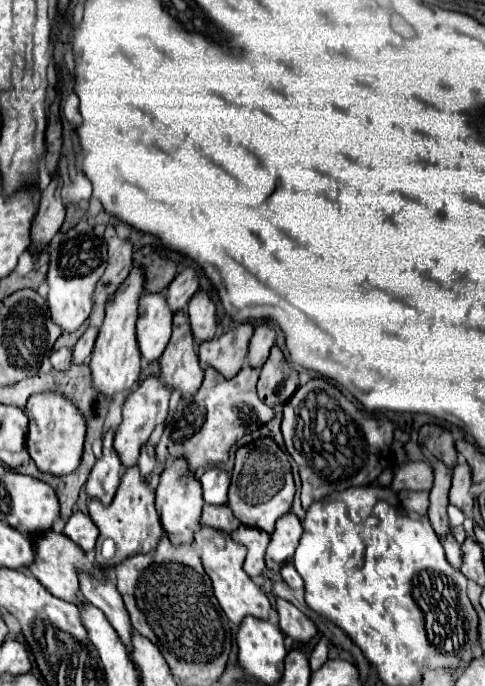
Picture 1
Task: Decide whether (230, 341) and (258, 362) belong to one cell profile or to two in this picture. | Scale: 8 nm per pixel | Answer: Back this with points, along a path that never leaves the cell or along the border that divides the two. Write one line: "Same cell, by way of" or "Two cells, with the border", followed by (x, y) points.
Two cells, with the border (246, 362), (249, 350), (249, 343), (252, 339), (255, 330), (254, 324)

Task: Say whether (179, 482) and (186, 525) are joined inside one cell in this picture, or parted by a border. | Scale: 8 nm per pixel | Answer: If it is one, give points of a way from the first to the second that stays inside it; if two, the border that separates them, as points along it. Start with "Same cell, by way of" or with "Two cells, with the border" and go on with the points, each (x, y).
Same cell, by way of (183, 506)

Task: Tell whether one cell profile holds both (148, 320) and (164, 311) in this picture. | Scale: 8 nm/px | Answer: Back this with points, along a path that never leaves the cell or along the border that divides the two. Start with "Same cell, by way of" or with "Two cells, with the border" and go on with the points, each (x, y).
Same cell, by way of (154, 322)

